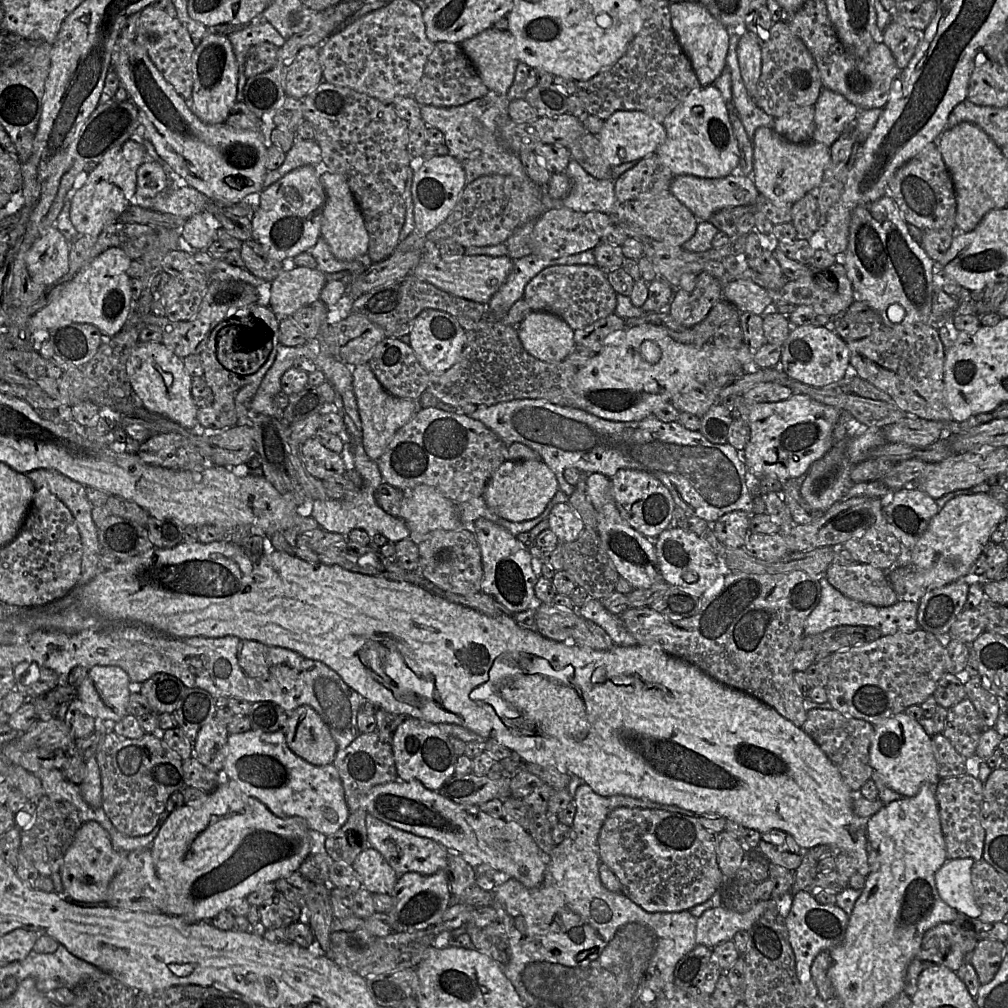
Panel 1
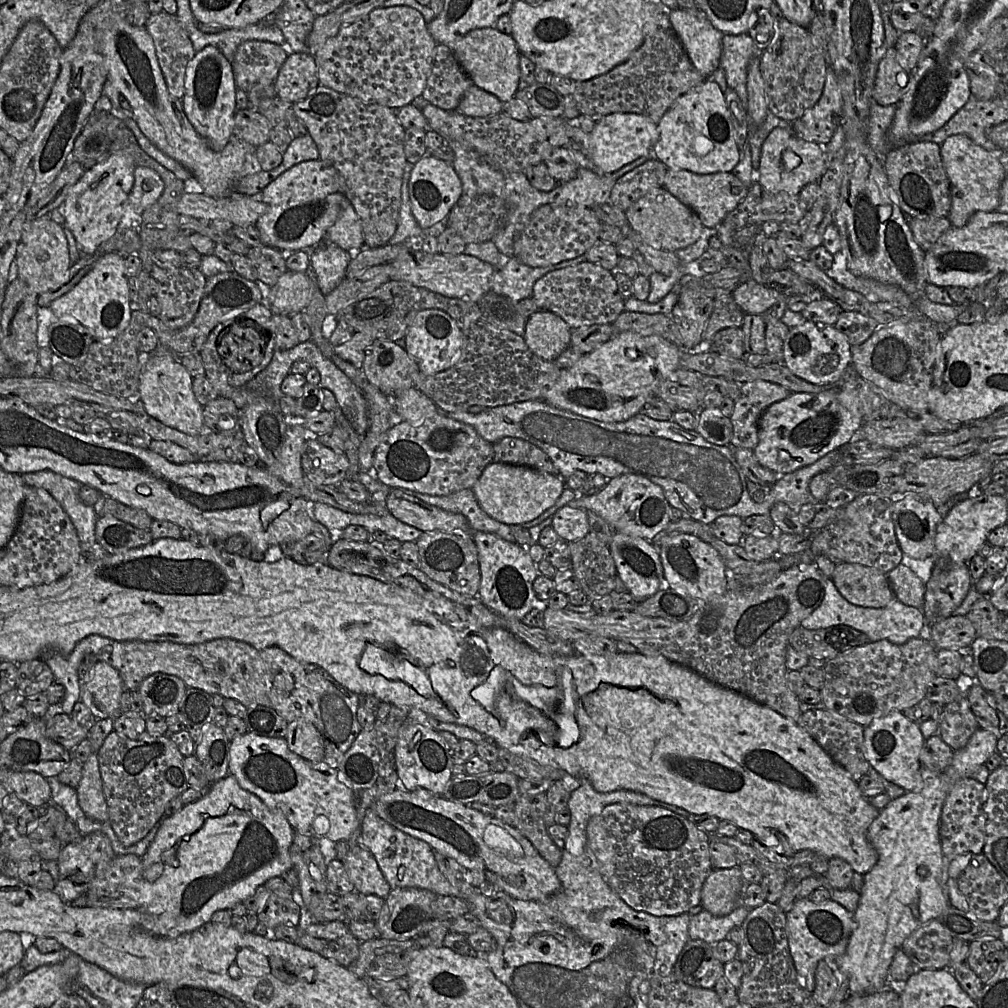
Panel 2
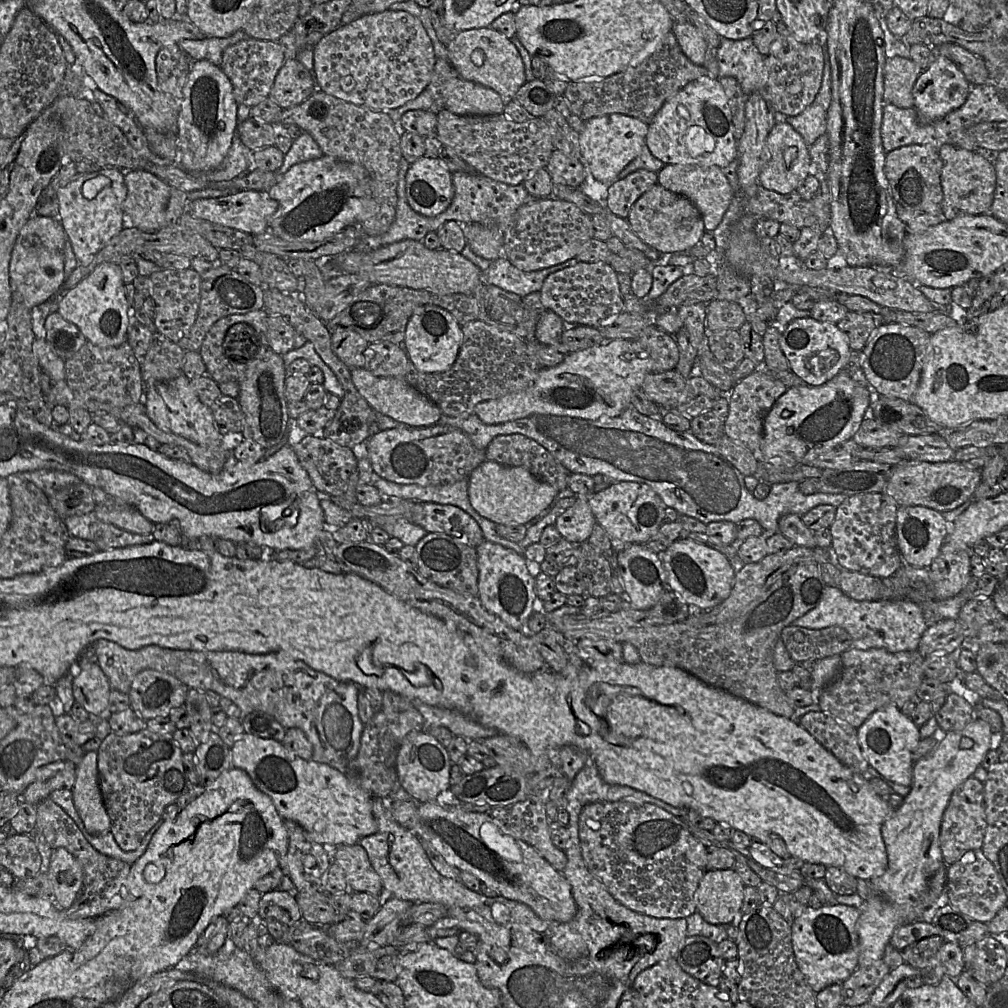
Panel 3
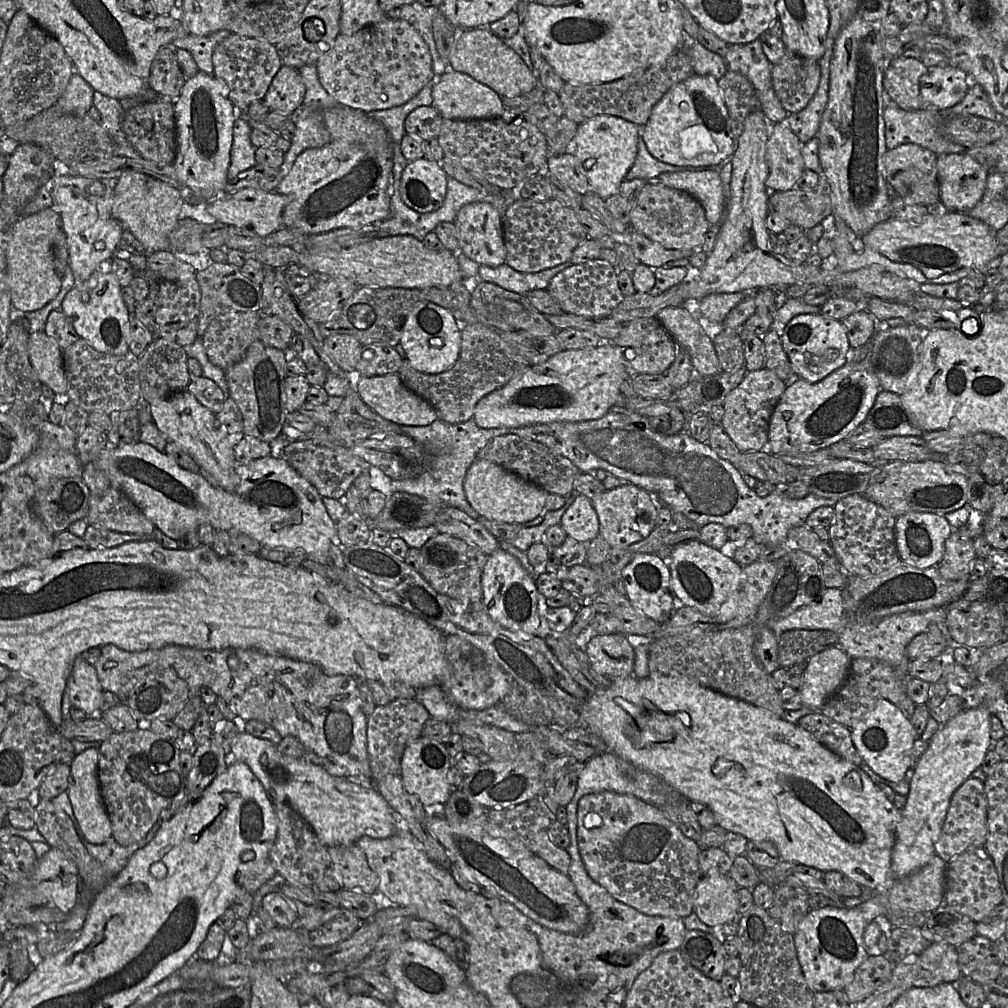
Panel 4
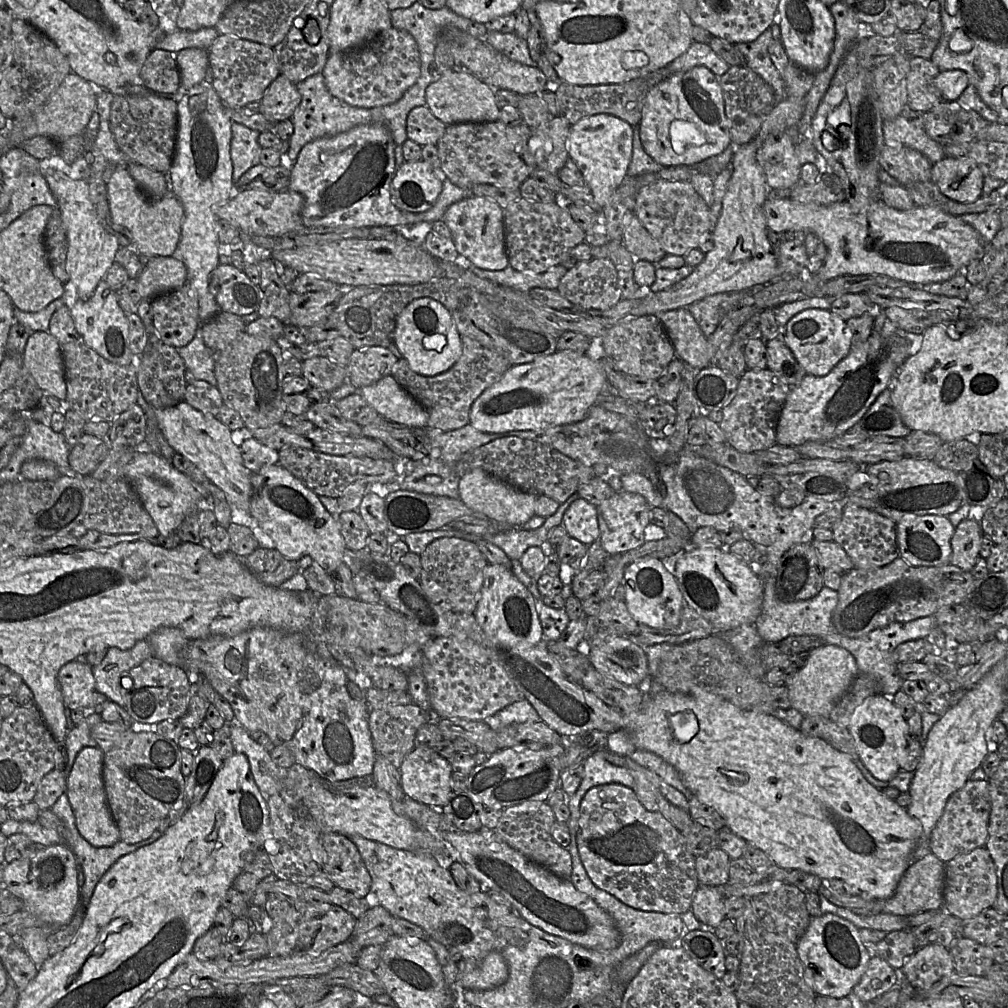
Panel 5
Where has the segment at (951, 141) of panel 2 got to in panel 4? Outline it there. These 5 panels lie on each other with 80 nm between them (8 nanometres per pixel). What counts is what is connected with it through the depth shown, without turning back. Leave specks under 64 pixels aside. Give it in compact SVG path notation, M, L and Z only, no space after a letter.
M967 153L937 158L940 201L949 212L973 209L982 199L989 172Z

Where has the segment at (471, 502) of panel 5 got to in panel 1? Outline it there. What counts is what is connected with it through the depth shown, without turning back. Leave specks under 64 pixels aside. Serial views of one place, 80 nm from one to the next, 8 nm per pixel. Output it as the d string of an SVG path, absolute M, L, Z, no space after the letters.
M506 460L493 473L482 497L496 515L512 522L538 517L559 490L553 471L541 460Z

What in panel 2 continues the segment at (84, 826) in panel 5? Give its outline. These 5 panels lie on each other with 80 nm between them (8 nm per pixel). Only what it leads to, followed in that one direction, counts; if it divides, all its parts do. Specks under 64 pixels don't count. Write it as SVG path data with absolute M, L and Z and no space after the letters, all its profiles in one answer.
M92 753L83 763L82 777L76 791L78 804L88 818L98 822L109 820L97 753Z

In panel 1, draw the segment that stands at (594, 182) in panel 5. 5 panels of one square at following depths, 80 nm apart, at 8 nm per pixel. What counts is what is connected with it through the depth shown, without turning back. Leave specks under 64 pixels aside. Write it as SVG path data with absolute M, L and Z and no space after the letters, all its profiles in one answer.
M616 111L604 121L601 131L597 134L603 156L612 167L640 161L655 154L666 136L663 124L642 111Z

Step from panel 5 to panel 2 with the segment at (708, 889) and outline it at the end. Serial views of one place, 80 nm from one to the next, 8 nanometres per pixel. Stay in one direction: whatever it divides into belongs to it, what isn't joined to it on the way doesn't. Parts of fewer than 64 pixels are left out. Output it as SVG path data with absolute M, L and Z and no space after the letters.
M738 866L714 869L701 890L701 906L715 916L725 916L742 905L746 884Z

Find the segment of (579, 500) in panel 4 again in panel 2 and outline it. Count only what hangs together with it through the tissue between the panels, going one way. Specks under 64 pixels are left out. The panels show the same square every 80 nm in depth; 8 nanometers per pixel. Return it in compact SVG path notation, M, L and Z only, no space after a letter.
M564 505L552 516L552 528L567 542L575 542L589 533L587 512L583 509Z

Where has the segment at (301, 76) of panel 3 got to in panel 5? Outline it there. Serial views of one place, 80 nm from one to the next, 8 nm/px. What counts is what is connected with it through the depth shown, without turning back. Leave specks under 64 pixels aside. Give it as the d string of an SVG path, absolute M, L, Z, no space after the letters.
M280 73L265 90L260 100L260 113L271 123L292 118L301 102L301 94L296 84Z

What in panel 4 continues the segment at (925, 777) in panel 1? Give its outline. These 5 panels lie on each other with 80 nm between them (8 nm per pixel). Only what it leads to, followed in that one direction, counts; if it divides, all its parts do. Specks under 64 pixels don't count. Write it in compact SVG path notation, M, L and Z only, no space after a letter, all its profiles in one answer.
M881 699L850 730L857 752L878 776L891 782L899 782L905 778L911 765L917 734L910 719L905 717L898 706Z

